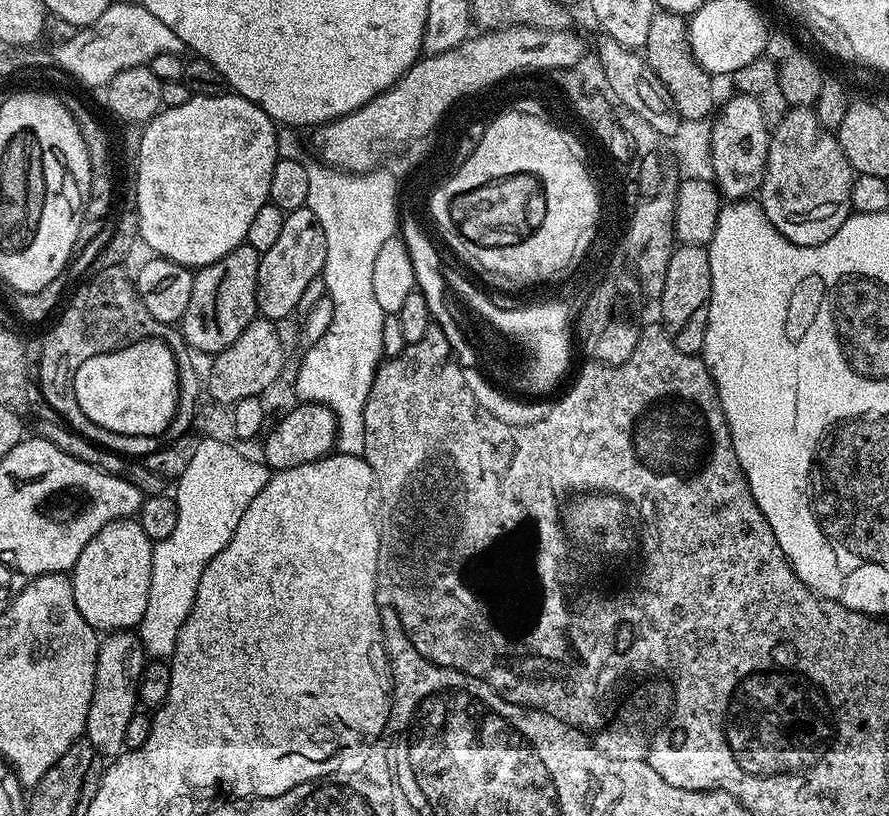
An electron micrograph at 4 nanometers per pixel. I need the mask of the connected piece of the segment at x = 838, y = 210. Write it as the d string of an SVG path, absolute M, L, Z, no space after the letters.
M792 108L780 120L780 125L775 125L774 131L771 133L768 141L768 165L764 171L764 181L760 184L758 193L758 203L762 206L762 210L766 214L766 218L770 218L770 222L783 234L791 244L801 244L802 246L814 246L820 244L826 238L830 238L838 230L838 226L842 226L842 222L846 222L846 218L852 212L850 206L850 186L852 185L853 170L850 162L846 158L846 154L842 150L839 139L833 133L825 131L818 122L815 111L807 108Z

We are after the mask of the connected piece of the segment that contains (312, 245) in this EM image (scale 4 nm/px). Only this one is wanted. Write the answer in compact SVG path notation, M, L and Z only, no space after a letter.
M306 206L287 213L282 222L282 230L278 233L278 239L274 246L266 250L260 257L258 266L258 286L256 287L256 307L263 319L273 322L281 322L288 315L292 316L296 311L306 286L313 281L314 277L321 275L326 262L326 234L322 234L322 226L318 218Z

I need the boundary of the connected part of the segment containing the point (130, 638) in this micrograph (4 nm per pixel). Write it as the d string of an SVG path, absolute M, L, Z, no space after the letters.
M135 631L114 632L103 637L98 662L96 663L94 698L90 702L90 714L86 718L86 726L84 727L86 739L98 749L101 757L115 758L125 751L126 726L129 724L132 715L138 710L137 688L145 665L146 653L144 647L140 644L139 635Z

